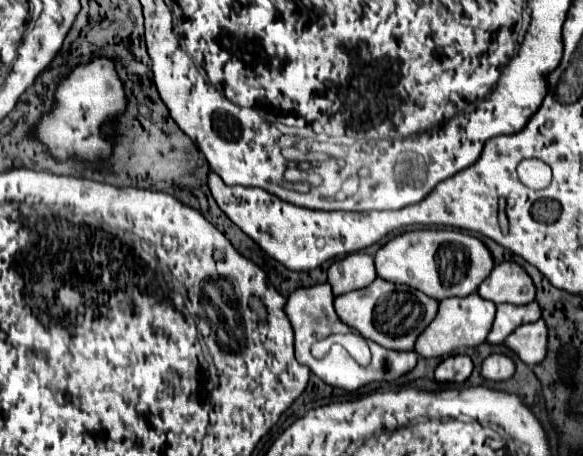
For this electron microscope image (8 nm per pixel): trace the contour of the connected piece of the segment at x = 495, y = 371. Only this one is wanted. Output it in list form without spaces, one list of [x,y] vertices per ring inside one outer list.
[[[492,354],[492,356],[488,356],[484,360],[480,374],[486,380],[492,380],[492,382],[508,380],[514,374],[514,362],[508,356],[504,356],[504,354]]]

